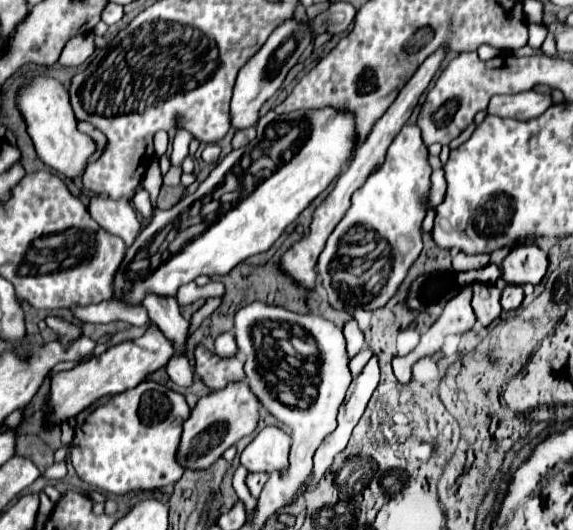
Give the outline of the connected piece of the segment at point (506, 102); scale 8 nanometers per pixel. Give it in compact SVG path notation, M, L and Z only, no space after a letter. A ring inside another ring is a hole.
M524 91L516 95L494 95L488 105L488 115L530 121L542 115L550 105L552 105L552 97L536 91Z

